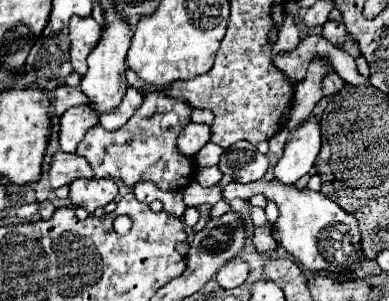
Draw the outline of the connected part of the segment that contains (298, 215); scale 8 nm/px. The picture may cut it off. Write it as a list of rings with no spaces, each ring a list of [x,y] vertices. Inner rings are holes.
[[[261,179],[249,185],[241,183],[229,183],[221,189],[223,199],[235,199],[235,197],[251,197],[251,193],[261,193],[269,201],[273,201],[279,207],[279,219],[273,225],[273,237],[275,241],[289,251],[307,271],[331,271],[339,275],[357,273],[361,267],[361,237],[357,229],[357,219],[351,213],[345,213],[341,207],[337,207],[329,197],[317,191],[309,191],[307,187],[297,189],[295,185],[285,185],[281,181]]]

